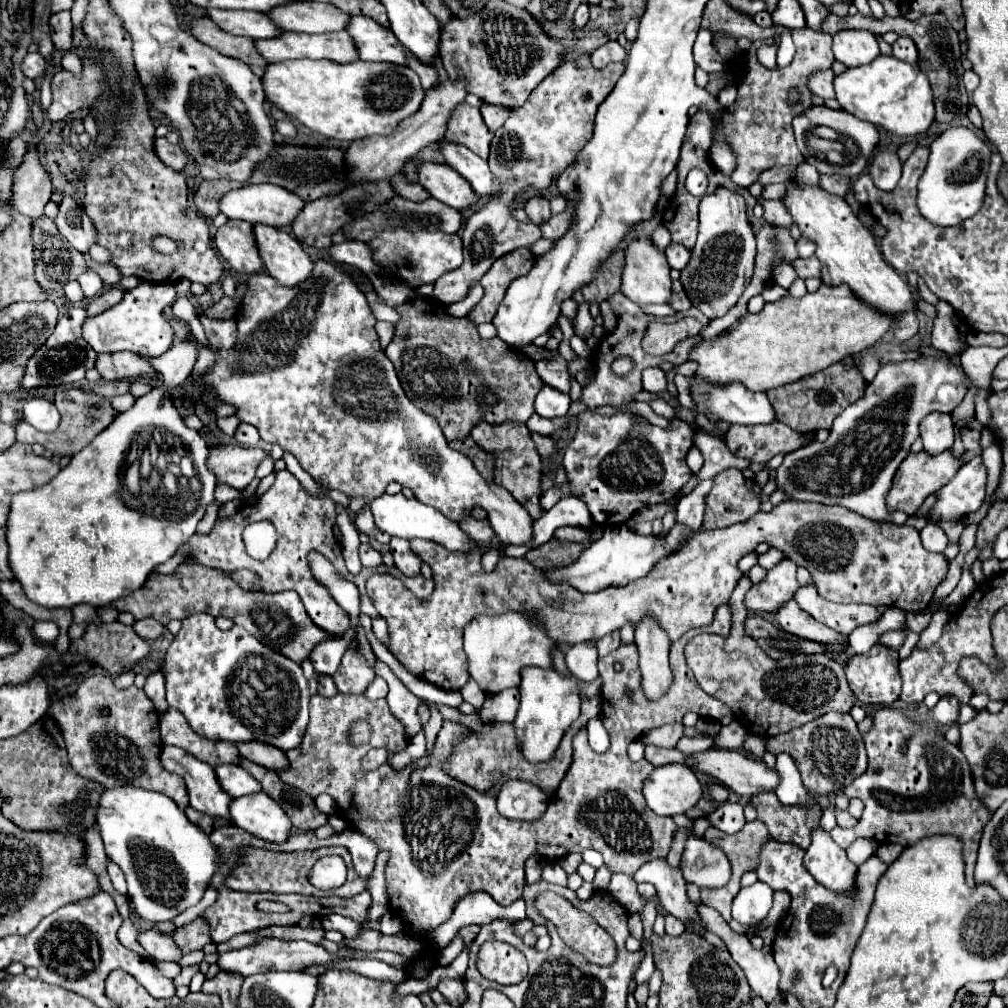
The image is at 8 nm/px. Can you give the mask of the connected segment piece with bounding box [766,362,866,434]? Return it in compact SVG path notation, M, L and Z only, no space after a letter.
M836 362L830 368L824 368L822 372L808 376L800 382L794 382L776 390L768 390L766 396L770 398L770 404L776 410L776 420L790 426L798 434L806 434L806 432L816 432L820 428L830 428L834 418L850 402L856 402L858 396L864 394L864 388L866 388L866 382L856 366L846 366L842 362Z

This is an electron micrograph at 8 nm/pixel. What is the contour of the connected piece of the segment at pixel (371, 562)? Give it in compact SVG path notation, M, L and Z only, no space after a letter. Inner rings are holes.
M360 544L358 552L360 552L360 560L362 560L364 568L378 568L378 566L382 566L382 554L376 552L370 544Z

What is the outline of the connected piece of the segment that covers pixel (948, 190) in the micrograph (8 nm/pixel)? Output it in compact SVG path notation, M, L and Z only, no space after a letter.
M954 126L930 144L930 160L918 182L918 208L922 216L938 226L954 226L974 216L986 198L986 176L990 170L990 148L972 130Z

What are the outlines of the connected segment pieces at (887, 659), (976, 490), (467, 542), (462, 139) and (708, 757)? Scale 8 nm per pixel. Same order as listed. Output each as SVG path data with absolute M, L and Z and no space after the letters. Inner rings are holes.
M876 644L868 654L854 654L846 662L846 678L864 704L890 706L900 696L900 674L898 674L898 652Z
M980 456L964 462L956 476L936 492L936 504L930 508L934 520L962 520L976 512L986 494L986 468Z
M382 494L380 498L376 498L372 502L372 514L374 514L374 520L376 520L376 526L382 530L382 532L388 532L390 536L398 536L398 538L406 538L406 540L412 540L412 538L424 538L424 540L434 540L438 544L442 544L444 548L452 550L452 552L464 552L464 550L470 550L476 542L466 536L466 532L460 530L460 526L452 520L448 520L442 512L434 510L432 506L426 506L422 504L420 500L416 498L406 498L402 494Z
M466 102L458 104L450 122L448 122L448 132L444 136L450 142L458 142L468 146L474 154L480 158L488 158L488 146L492 140L492 134L488 132L480 110L474 106L468 106Z
M712 748L712 750L706 750L706 752L698 752L694 756L688 756L686 764L702 770L712 780L718 780L720 784L724 784L726 788L734 790L740 796L754 796L754 794L760 794L760 792L772 792L780 784L780 774L776 772L776 768L768 768L764 760L746 758L738 750L720 750L720 748L716 750L716 748Z

